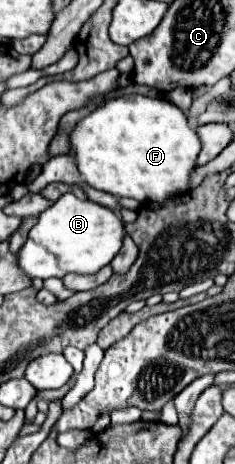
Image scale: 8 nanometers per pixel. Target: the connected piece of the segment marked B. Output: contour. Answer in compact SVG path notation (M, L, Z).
M65 193L41 213L35 227L29 231L27 243L19 251L17 263L27 277L39 279L63 279L69 273L93 275L113 261L123 245L123 237L123 221L111 209L93 201L81 201L73 193Z

